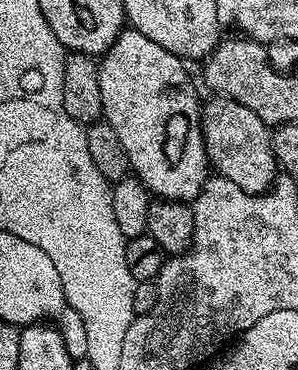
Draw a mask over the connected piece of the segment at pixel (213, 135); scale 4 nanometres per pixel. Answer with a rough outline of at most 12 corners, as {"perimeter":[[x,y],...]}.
{"perimeter":[[218,95],[202,106],[210,168],[265,193],[277,166],[272,130]]}

